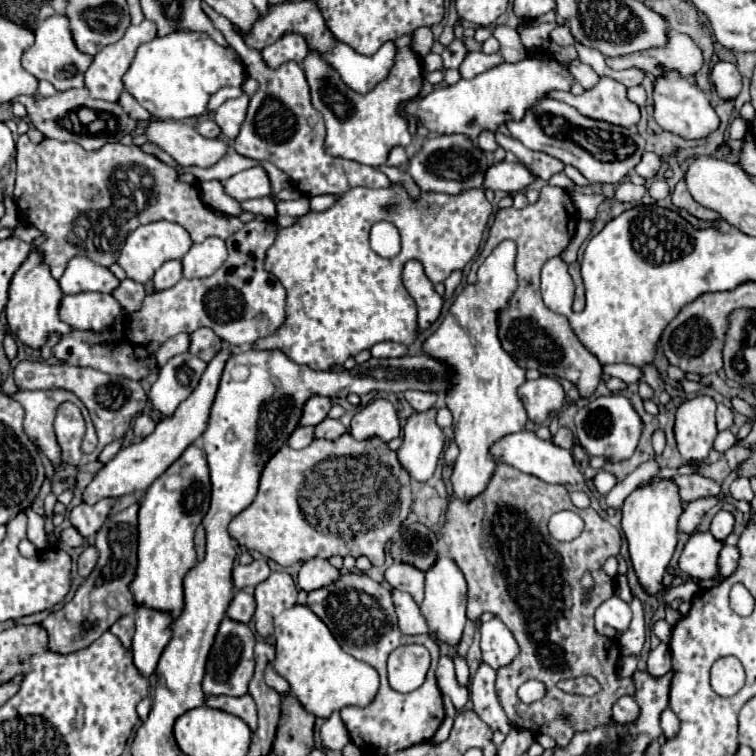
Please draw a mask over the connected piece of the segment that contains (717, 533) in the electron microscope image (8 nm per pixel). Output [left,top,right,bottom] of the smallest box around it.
[711,510,735,540]

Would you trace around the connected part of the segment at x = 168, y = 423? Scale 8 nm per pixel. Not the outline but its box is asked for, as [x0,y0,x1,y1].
[83,346,233,504]

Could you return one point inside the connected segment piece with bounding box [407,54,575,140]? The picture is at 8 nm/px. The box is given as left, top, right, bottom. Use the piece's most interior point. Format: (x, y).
(507, 92)

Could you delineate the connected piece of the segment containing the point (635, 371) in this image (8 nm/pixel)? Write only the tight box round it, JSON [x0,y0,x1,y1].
[603,364,643,384]

